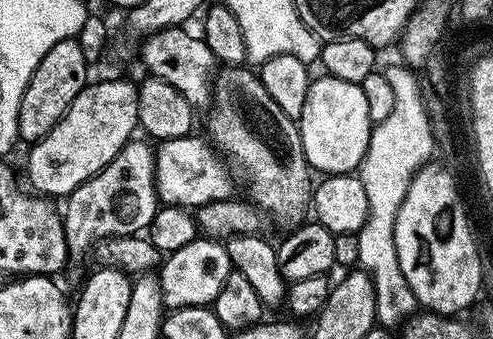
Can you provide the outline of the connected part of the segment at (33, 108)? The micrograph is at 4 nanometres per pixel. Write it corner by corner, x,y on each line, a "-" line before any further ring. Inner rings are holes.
76,39
54,43
54,47
50,47
50,51
42,55
18,107
18,131
21,142
38,142
50,135
50,131
54,131
54,123
58,123
58,119
66,115
70,103
74,103
74,99
84,90
84,86
89,84
88,69
90,63
86,55
82,55
82,47

